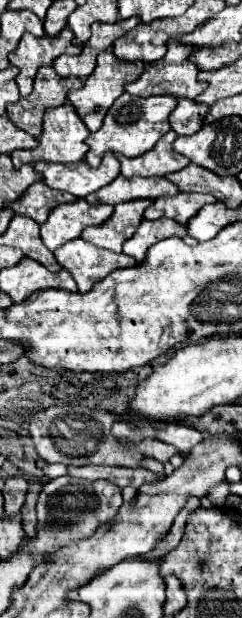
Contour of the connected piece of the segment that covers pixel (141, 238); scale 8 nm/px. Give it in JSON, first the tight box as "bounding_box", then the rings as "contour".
{"bounding_box":[122,217,188,263],"contour":[[[162,217],[156,221],[142,221],[138,231],[124,243],[122,253],[136,259],[136,263],[140,263],[154,243],[168,239],[168,237],[180,237],[180,239],[188,241],[186,227],[168,217]]]}

